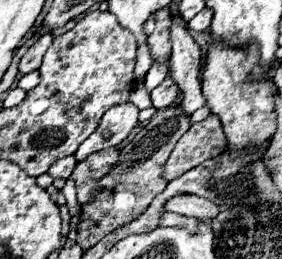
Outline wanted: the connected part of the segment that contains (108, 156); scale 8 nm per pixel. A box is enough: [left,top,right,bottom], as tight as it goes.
[72,147,120,205]

